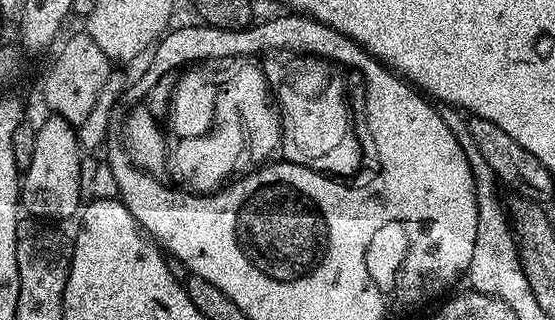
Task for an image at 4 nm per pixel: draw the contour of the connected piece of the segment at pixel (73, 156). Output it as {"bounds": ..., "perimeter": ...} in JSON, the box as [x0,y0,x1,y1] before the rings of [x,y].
{"bounds":[19,116,84,219],"perimeter":[[[47,116],[43,123],[38,123],[33,140],[33,160],[29,160],[29,168],[22,171],[19,188],[22,209],[26,213],[28,210],[32,219],[74,219],[80,213],[79,195],[84,193],[81,186],[82,158],[79,136],[71,123],[58,116]]]}

